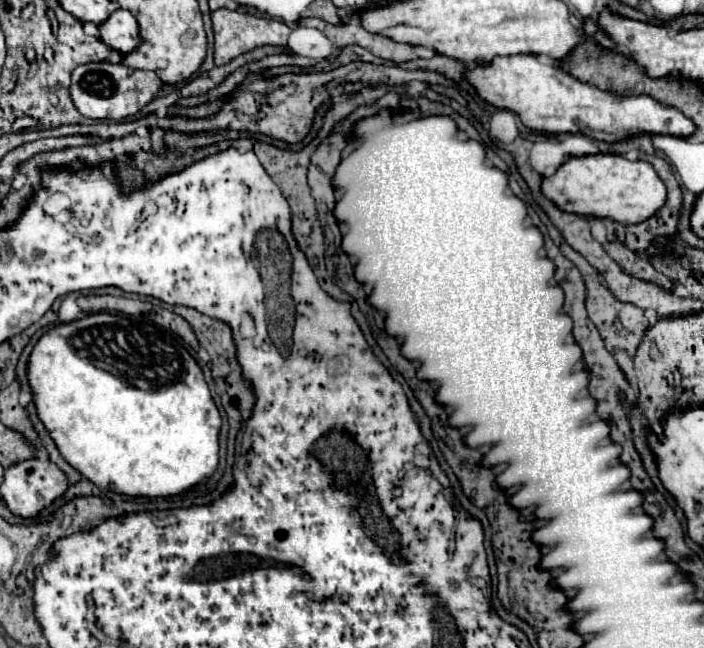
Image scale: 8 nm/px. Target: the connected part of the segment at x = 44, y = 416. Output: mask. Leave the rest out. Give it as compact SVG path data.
M91 313L83 319L61 323L53 327L49 333L45 333L35 345L29 359L29 383L35 393L37 413L45 423L45 427L49 429L53 441L57 443L57 449L61 451L61 455L67 459L69 465L73 465L85 479L93 481L97 487L111 489L119 495L131 495L131 497L171 497L193 489L197 483L211 477L219 467L219 433L223 419L211 397L211 389L205 381L205 375L197 365L197 361L191 357L191 353L185 349L183 341L175 333L155 327L153 321L129 319L125 315L111 315L111 313Z

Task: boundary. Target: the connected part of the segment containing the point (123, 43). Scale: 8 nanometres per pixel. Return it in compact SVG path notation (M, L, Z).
M117 9L111 13L111 17L99 25L101 29L101 39L115 51L119 53L131 53L139 47L141 35L139 35L139 23L137 19L125 11Z

